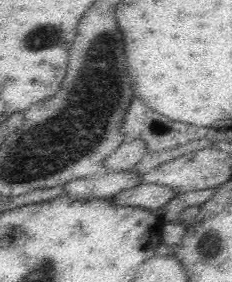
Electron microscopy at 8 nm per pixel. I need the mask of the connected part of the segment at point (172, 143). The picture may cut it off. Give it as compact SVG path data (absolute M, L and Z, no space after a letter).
M136 97L131 101L120 125L122 142L142 139L146 142L146 151L150 153L182 147L206 136L208 130L164 117Z

